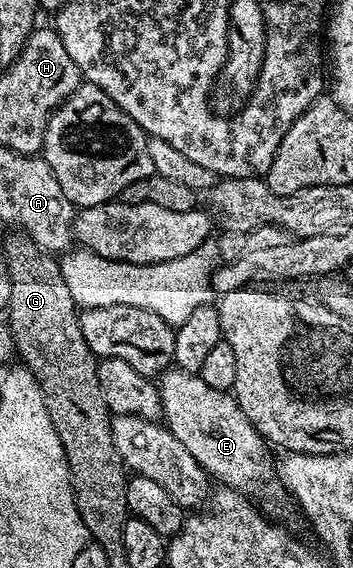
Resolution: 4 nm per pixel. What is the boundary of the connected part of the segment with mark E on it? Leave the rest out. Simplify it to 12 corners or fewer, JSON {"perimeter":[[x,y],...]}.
{"perimeter":[[176,367],[157,383],[162,423],[208,477],[264,515],[288,493],[234,395]]}

